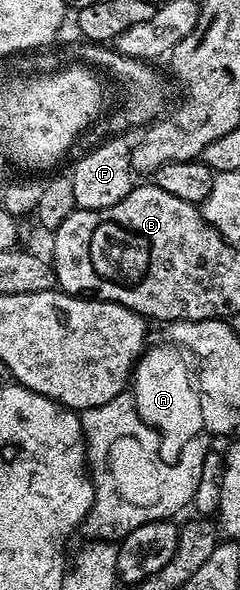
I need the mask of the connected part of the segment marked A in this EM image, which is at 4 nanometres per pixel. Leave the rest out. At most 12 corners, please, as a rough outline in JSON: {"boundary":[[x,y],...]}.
{"boundary":[[175,344],[149,346],[130,379],[162,457],[204,425],[201,399]]}

